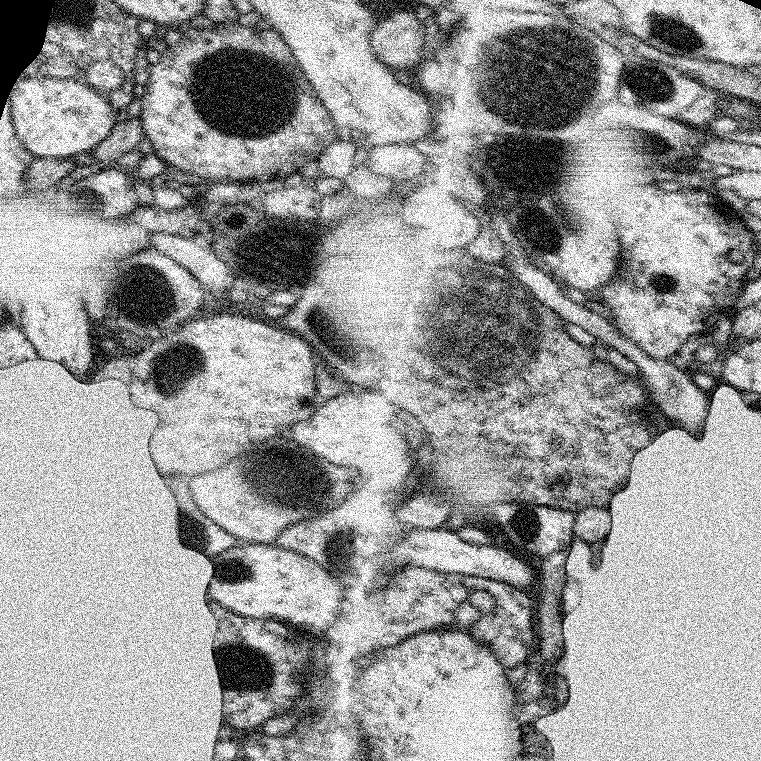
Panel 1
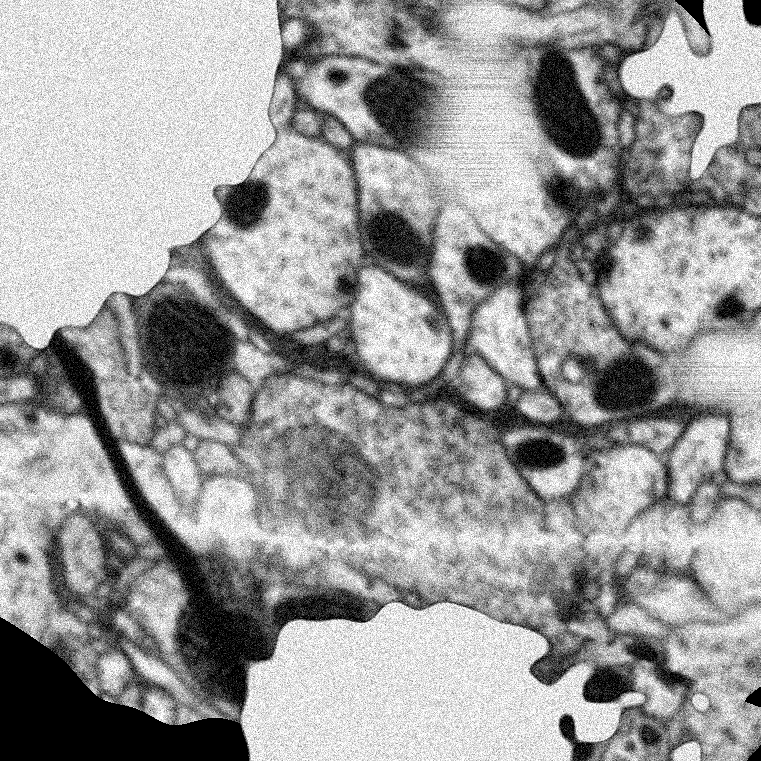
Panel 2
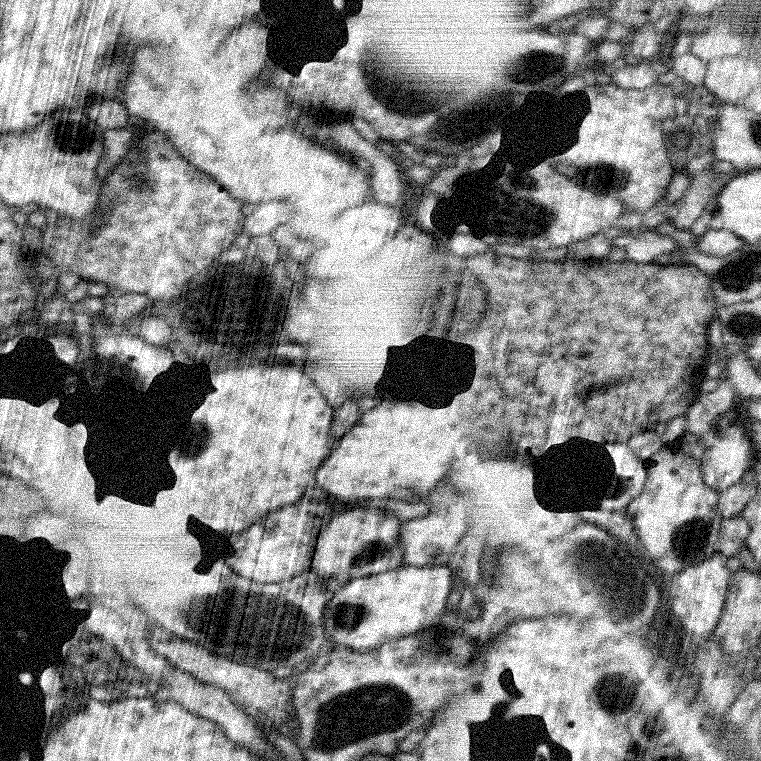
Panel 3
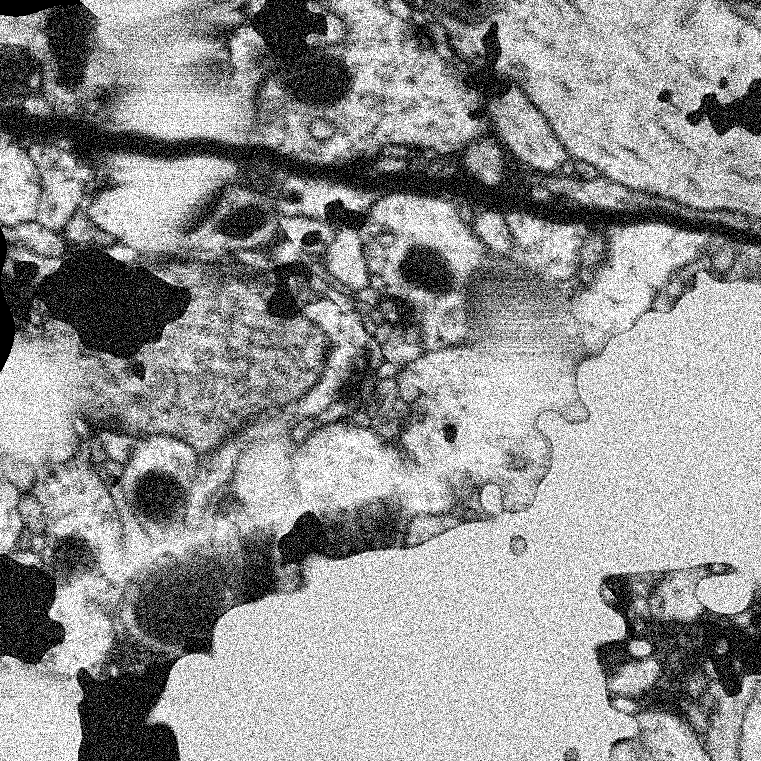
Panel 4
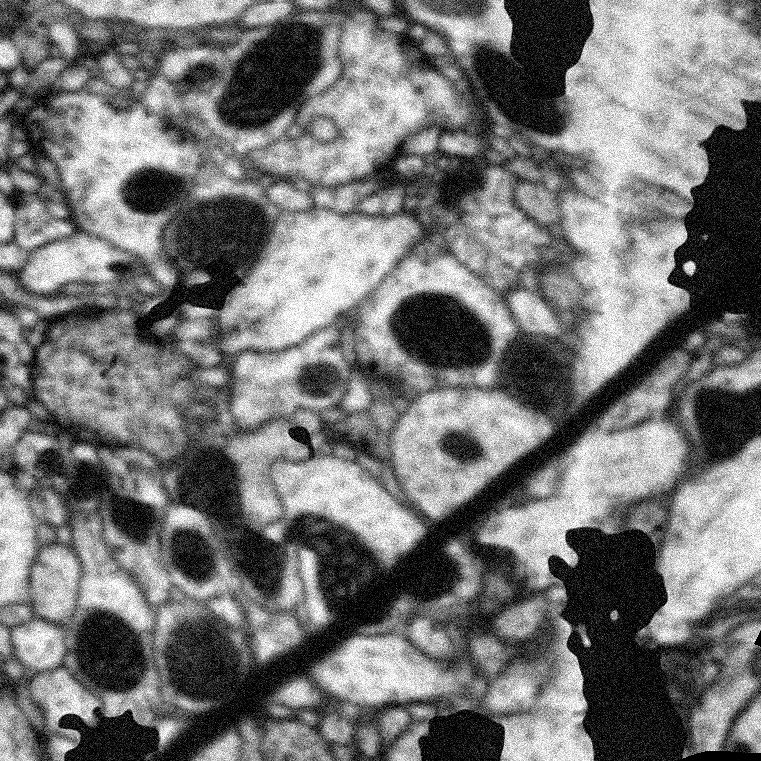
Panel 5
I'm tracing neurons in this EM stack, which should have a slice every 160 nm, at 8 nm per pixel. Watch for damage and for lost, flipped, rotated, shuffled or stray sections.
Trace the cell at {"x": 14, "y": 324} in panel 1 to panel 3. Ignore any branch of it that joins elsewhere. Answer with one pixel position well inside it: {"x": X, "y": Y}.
{"x": 43, "y": 528}

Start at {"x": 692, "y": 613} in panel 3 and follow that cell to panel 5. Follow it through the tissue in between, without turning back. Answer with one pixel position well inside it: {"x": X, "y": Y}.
{"x": 69, "y": 708}

